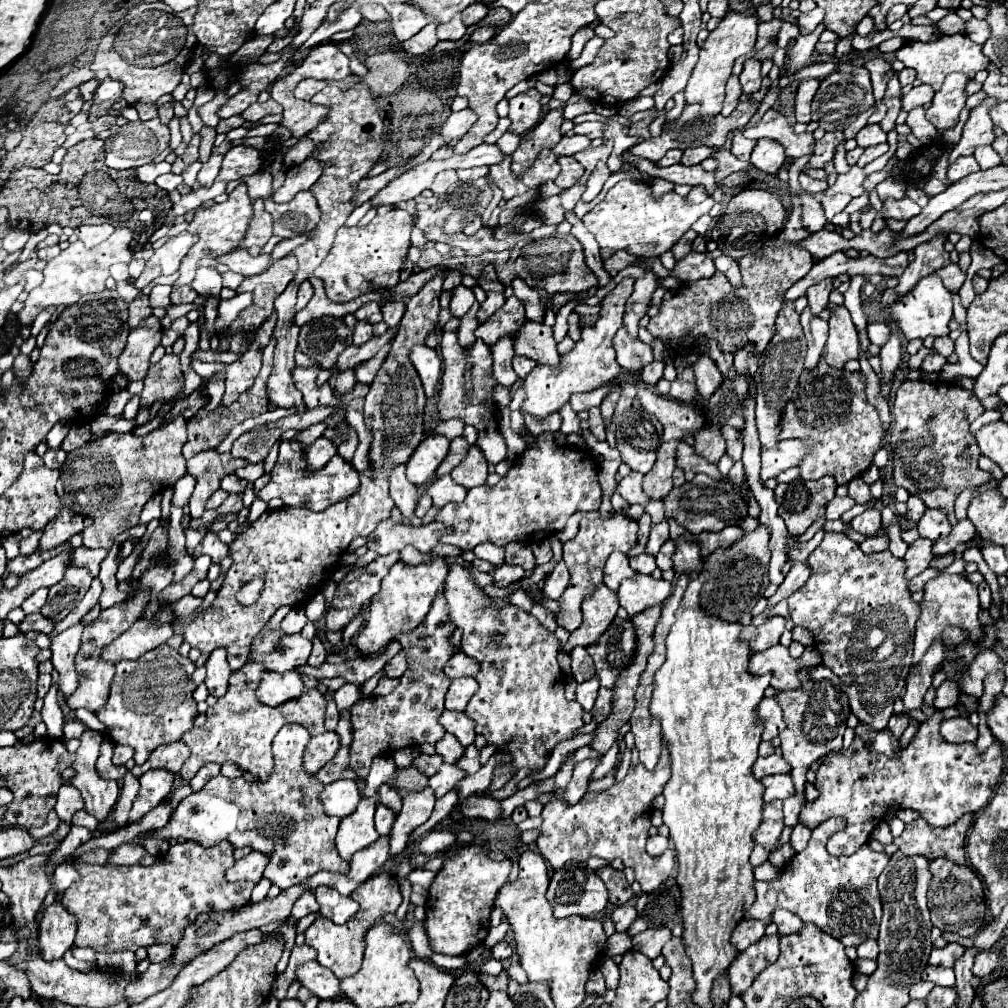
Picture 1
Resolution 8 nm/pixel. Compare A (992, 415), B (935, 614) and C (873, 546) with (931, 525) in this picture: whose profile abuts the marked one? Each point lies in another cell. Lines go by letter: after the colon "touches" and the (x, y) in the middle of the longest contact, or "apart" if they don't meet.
A: apart
B: apart
C: apart

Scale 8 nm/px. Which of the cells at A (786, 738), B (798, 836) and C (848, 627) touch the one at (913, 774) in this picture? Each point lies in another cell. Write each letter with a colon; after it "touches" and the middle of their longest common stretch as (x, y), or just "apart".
A: touches (800, 811)
B: touches (805, 825)
C: touches (871, 727)

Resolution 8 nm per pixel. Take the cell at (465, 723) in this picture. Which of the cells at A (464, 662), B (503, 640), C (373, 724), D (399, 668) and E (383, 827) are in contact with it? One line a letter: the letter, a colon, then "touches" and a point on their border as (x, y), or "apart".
A: apart
B: touches (471, 719)
C: touches (440, 723)
D: apart
E: apart

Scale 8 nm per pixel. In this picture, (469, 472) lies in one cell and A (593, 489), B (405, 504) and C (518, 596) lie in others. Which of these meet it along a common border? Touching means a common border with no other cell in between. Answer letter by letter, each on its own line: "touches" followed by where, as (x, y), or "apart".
A: touches (476, 486)
B: apart
C: apart

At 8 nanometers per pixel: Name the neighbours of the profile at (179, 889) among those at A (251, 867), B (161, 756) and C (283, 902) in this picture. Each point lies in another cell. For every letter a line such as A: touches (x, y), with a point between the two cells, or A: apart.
A: touches (235, 881)
B: apart
C: touches (207, 912)

